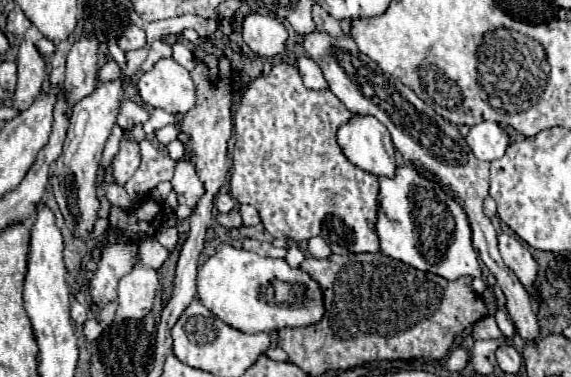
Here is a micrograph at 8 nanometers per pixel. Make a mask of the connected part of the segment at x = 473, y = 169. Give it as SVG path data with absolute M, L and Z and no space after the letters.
M313 32L303 36L303 46L309 52L309 56L321 66L329 82L329 90L353 114L369 114L377 118L389 130L395 150L403 156L403 160L415 166L417 170L433 174L435 180L443 188L447 188L463 206L473 234L473 248L479 252L481 260L501 286L507 300L507 312L513 324L517 326L519 336L523 340L535 340L539 336L539 324L531 308L531 296L527 294L525 286L521 286L519 278L503 264L501 254L497 250L497 232L491 220L483 214L483 198L489 190L489 162L477 160L455 124L441 118L441 114L437 114L429 104L417 98L415 92L407 88L403 82L385 74L369 56L357 50L355 42L349 36L343 34L339 38L331 38L323 32Z

